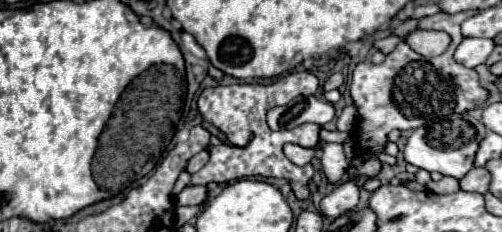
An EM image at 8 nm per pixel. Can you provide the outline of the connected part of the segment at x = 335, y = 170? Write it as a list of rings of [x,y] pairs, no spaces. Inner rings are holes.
[[[327,144],[321,150],[321,166],[323,166],[323,172],[325,172],[327,180],[333,186],[337,186],[341,182],[343,174],[349,168],[349,164],[345,160],[345,154],[343,154],[343,144]]]

